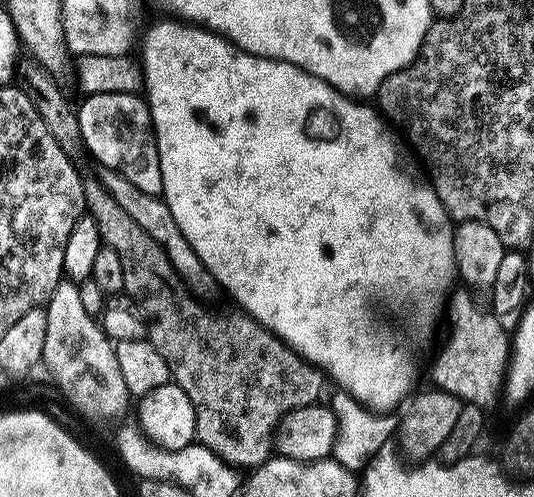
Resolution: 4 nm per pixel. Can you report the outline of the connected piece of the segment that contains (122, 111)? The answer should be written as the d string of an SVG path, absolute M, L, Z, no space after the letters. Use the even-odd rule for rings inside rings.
M89 93L78 105L80 130L84 149L92 152L104 169L121 173L138 191L161 196L162 163L156 146L156 131L152 127L152 110L143 96L135 93Z

